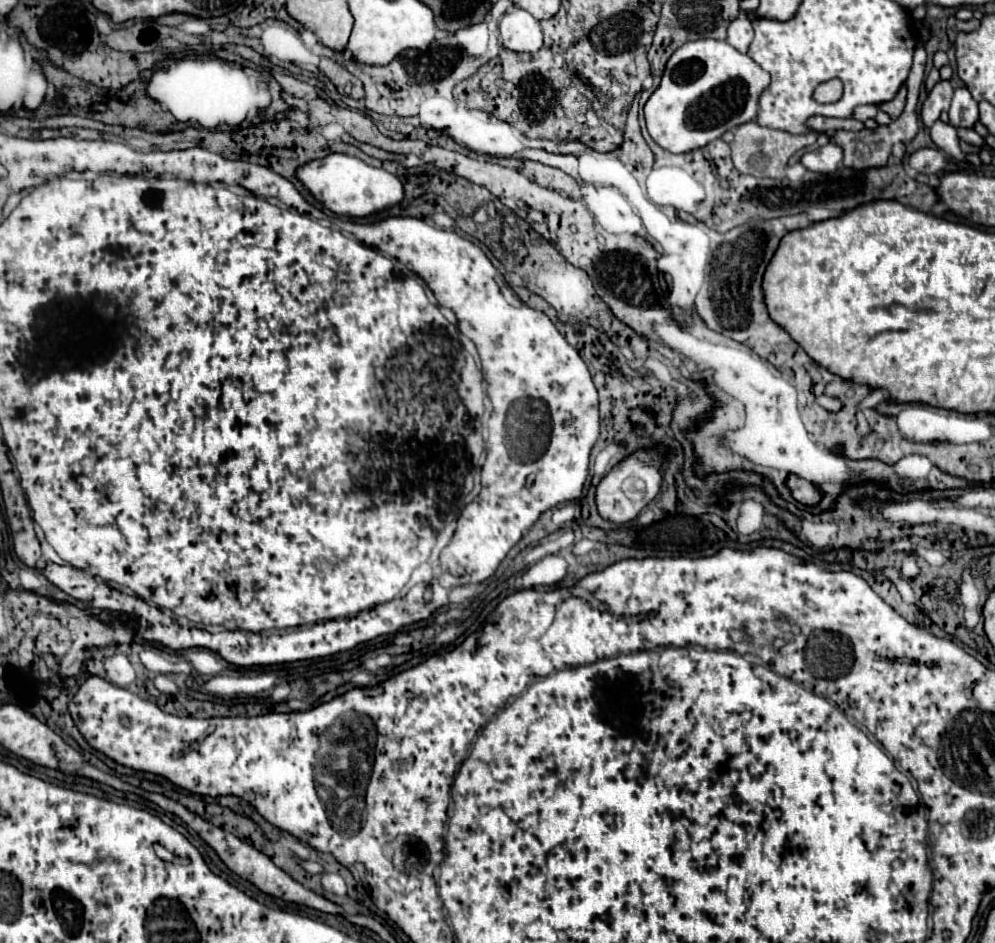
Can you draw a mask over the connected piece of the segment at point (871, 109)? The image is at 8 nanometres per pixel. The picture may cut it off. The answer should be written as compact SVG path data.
M863 105L859 109L855 109L855 119L859 121L867 121L867 119L875 119L879 107L877 105Z

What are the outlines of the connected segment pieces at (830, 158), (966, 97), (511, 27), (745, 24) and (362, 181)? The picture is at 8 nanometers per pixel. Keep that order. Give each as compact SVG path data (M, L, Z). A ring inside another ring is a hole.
M829 141L817 151L807 151L801 157L801 163L809 171L817 171L817 173L833 173L841 165L841 161L843 161L843 149L835 141Z
M957 87L949 107L949 123L953 127L973 127L977 119L979 119L977 101L973 99L967 87Z
M521 7L505 13L499 23L501 45L519 51L519 53L535 53L543 45L543 31L539 21Z
M739 15L739 17L729 25L729 31L727 31L727 43L733 45L737 51L747 53L751 39L753 39L753 27L751 27L751 21L749 21L745 15Z
M333 153L323 159L313 159L297 169L297 179L309 189L309 193L325 205L329 211L337 215L351 215L351 217L367 217L371 213L377 213L385 207L391 207L403 199L403 185L385 169L377 169L367 165L365 161Z

